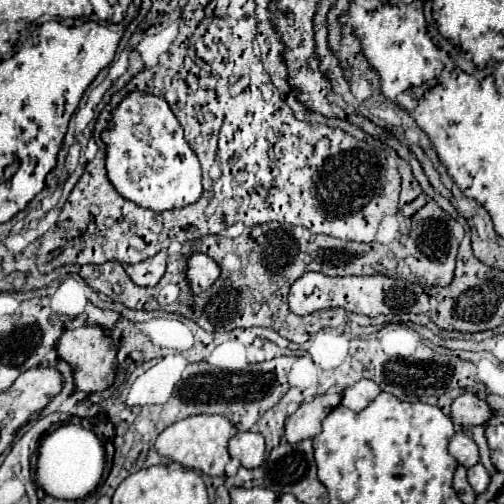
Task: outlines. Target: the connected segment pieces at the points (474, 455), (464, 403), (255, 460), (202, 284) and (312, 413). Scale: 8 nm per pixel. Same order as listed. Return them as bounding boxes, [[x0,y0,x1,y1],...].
[[448,432,480,468],[450,392,492,426],[228,430,266,468],[188,254,220,294],[286,392,342,444]]

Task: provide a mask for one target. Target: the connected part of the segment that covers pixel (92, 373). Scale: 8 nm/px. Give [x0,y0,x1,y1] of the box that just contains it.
[56,326,116,394]

